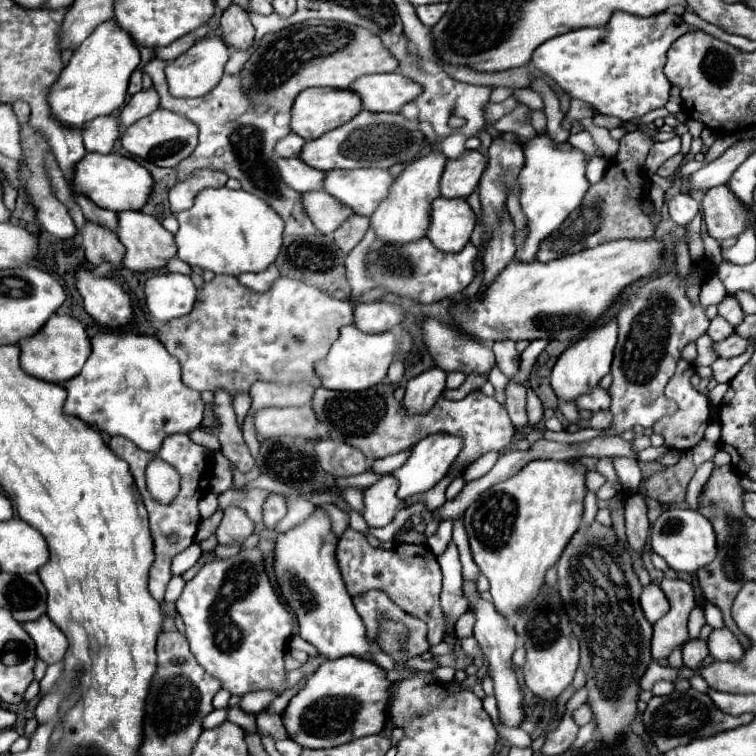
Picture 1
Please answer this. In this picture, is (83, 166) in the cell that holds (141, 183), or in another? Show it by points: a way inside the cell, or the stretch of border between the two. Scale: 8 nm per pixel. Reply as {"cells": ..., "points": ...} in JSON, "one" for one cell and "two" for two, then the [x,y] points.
{"cells":"one","points":[[112,179]]}

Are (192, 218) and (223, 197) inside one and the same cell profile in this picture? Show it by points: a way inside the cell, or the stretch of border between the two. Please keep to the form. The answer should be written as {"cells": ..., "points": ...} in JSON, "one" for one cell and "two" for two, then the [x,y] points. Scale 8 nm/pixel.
{"cells":"one","points":[[205,201]]}

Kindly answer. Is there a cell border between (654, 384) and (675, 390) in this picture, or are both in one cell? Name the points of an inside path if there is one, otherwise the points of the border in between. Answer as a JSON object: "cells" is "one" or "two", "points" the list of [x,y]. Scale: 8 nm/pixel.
{"cells":"two","points":[[675,410],[678,410],[678,406],[675,406],[675,402],[671,402],[671,399],[666,397],[665,388],[676,370]]}

